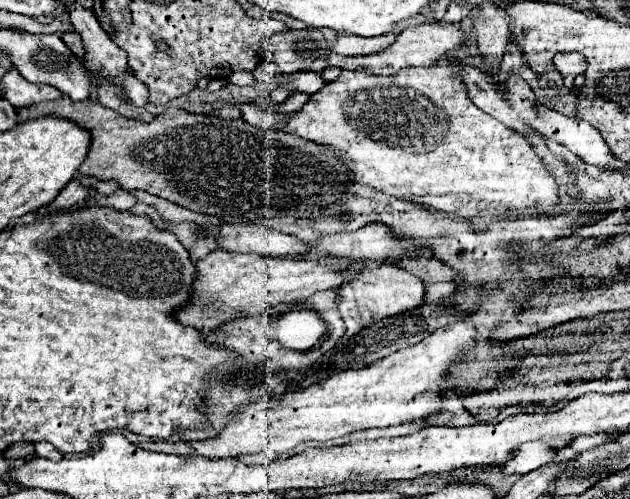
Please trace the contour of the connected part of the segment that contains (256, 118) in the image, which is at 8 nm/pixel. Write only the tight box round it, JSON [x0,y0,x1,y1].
[240,103,278,129]

